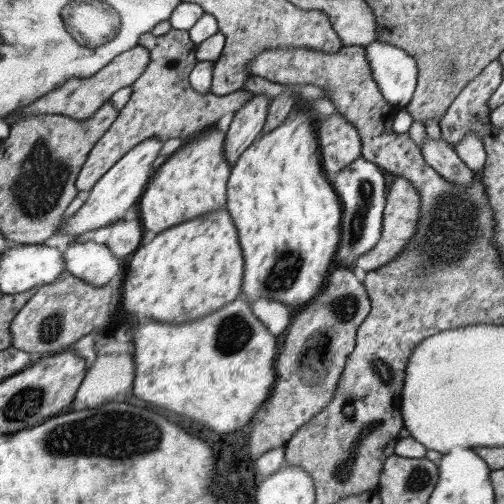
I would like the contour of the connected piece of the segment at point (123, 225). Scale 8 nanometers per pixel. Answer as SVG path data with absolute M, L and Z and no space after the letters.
M137 202L126 212L124 220L112 225L110 236L105 244L120 261L125 262L140 247L143 237L140 224L141 217Z

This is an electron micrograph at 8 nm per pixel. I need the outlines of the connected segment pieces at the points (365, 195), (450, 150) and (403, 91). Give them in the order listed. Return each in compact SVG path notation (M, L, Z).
M364 157L356 158L350 166L342 168L330 179L342 207L340 243L333 260L333 269L355 267L356 259L374 248L382 234L383 210L385 209L386 184L382 169Z
M425 136L420 147L424 160L444 178L456 186L470 188L474 184L474 172L457 155L455 148L447 141L432 140Z
M377 39L364 49L371 76L382 96L397 109L406 107L416 93L419 75L416 62L404 50Z

